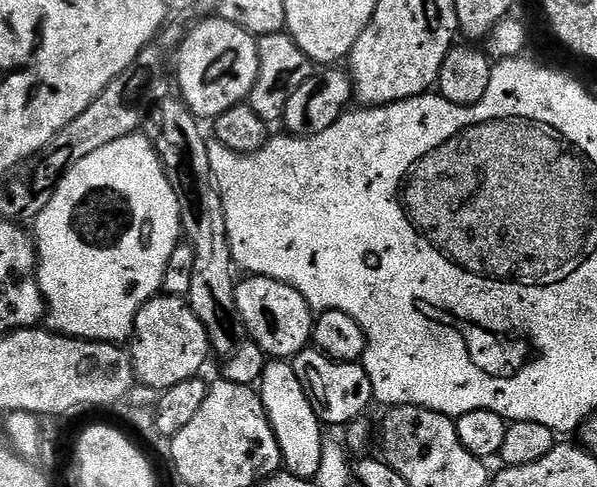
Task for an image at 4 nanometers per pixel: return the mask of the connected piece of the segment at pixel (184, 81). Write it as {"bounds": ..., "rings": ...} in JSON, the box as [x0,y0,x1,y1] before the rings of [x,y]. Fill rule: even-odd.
{"bounds":[175,16,259,120],"rings":[[[216,16],[202,18],[188,27],[175,51],[176,58],[180,101],[199,120],[218,118],[227,108],[246,101],[259,76],[257,39],[243,28],[227,24],[227,20]]]}

